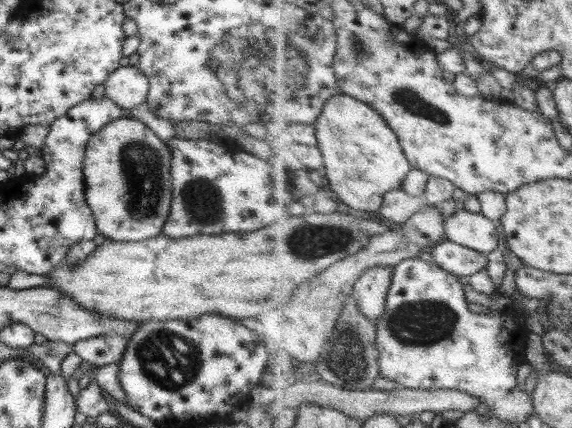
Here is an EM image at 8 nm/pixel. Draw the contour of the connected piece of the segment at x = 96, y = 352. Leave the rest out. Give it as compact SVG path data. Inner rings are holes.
M110 333L73 343L72 349L86 365L104 366L119 362L127 338Z

